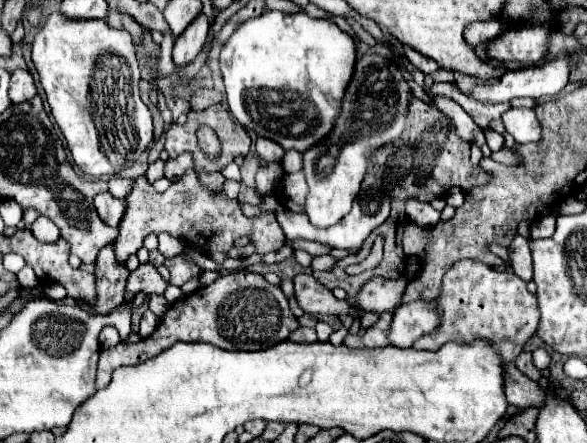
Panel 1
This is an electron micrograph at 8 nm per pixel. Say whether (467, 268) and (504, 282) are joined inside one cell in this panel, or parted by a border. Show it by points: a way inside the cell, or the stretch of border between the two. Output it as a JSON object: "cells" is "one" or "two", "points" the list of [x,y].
{"cells":"one","points":[[487,274]]}

